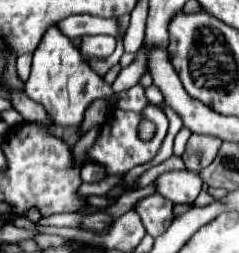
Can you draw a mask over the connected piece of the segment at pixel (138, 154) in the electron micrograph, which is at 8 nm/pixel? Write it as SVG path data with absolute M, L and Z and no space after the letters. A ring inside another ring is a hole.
M148 103L140 113L114 109L110 119L102 125L102 131L100 131L96 143L92 145L92 149L88 151L86 159L106 165L106 171L110 175L114 175L114 173L128 173L132 167L144 165L144 163L154 159L154 155L158 153L158 149L160 149L160 145L162 145L162 141L166 137L166 131L168 131L168 119L166 119L164 111L158 105L154 105L154 103ZM142 121L152 121L156 125L156 133L148 141L140 139L140 135L138 135L138 127L140 127Z

